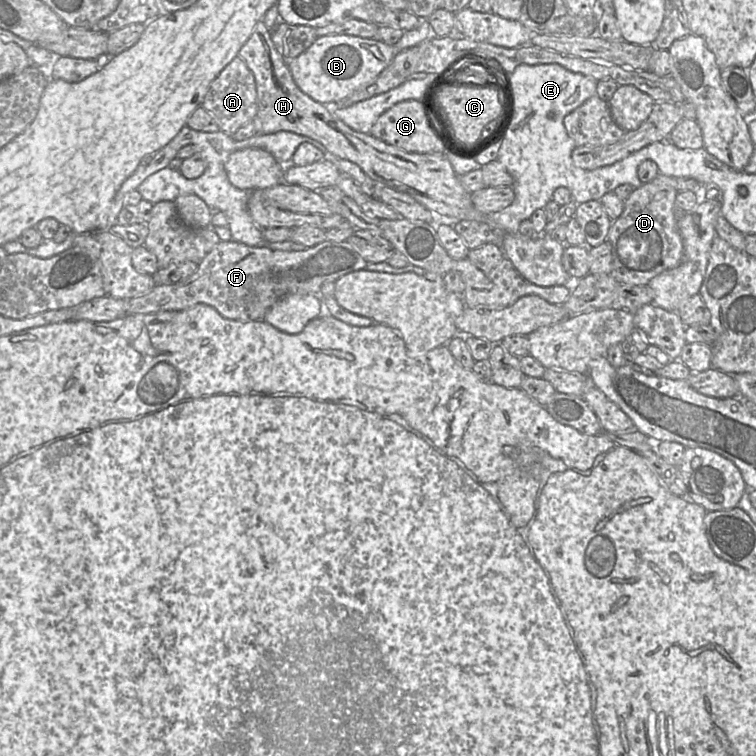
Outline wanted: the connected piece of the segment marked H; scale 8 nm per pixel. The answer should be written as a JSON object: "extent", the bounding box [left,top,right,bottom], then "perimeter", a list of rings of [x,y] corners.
{"extent":[238,20,491,225],"perimeter":[[[262,20],[258,21],[238,53],[255,79],[258,134],[290,131],[312,138],[321,143],[328,153],[357,164],[371,179],[408,194],[443,222],[451,225],[463,220],[491,222],[490,216],[474,207],[471,193],[460,182],[447,153],[407,152],[370,134],[353,130],[334,115],[336,106],[316,102],[299,89],[270,36],[271,29]]]}

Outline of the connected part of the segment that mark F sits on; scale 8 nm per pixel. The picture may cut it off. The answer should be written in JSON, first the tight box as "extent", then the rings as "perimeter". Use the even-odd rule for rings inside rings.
{"extent":[127,240,367,321],"perimeter":[[[234,240],[220,241],[199,263],[198,269],[187,280],[170,285],[156,285],[150,292],[127,300],[127,314],[152,314],[162,311],[183,311],[197,304],[215,308],[223,317],[239,321],[263,320],[265,314],[281,299],[293,294],[318,294],[326,282],[365,269],[367,261],[348,242],[325,240],[302,251],[273,250],[252,247]]]}

